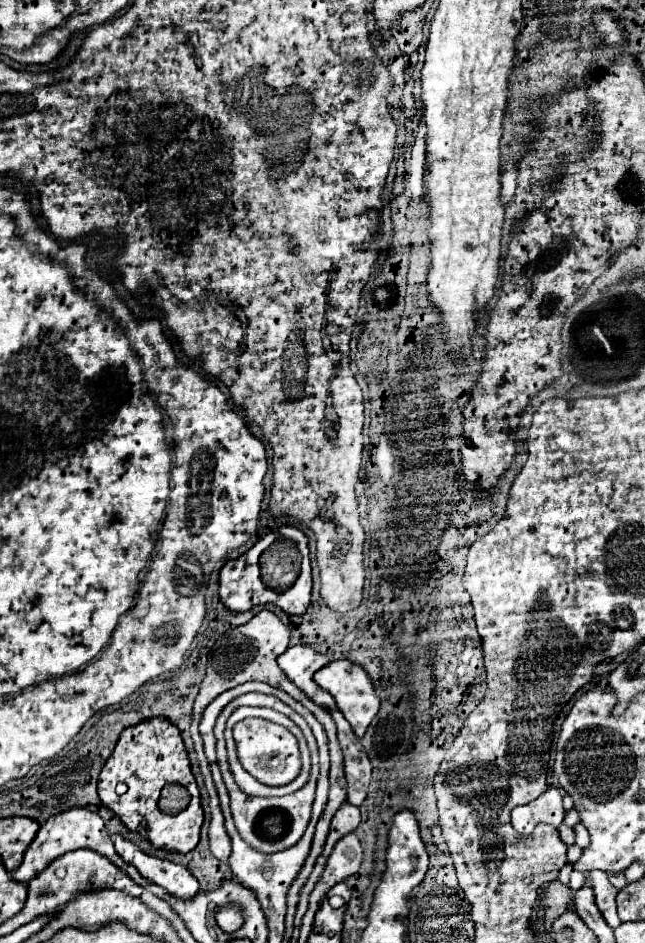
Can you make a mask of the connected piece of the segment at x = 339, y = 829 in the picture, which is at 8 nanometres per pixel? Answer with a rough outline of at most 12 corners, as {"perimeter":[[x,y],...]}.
{"perimeter":[[349,803],[335,813],[321,857],[313,869],[319,881],[333,845],[353,833],[361,821],[359,807]]}

